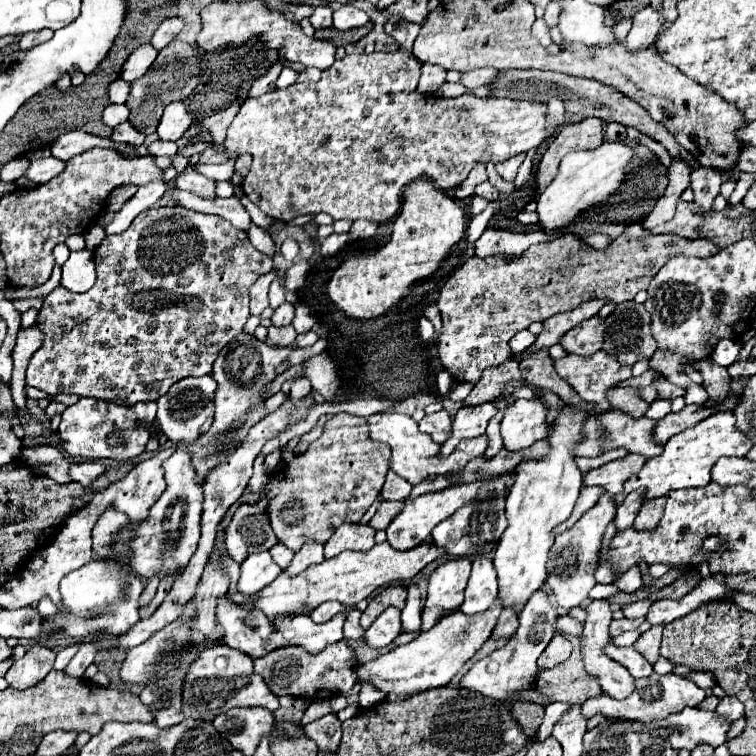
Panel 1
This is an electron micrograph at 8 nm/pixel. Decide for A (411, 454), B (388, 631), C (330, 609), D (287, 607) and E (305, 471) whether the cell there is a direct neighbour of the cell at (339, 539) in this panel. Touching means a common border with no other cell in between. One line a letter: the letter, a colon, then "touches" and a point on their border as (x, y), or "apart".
A: apart
B: apart
C: apart
D: touches (351, 550)
E: touches (338, 527)

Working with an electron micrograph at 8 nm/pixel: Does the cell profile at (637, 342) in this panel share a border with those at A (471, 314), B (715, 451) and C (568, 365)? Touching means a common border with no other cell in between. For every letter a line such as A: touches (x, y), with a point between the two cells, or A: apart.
A: touches (624, 301)
B: apart
C: touches (616, 358)

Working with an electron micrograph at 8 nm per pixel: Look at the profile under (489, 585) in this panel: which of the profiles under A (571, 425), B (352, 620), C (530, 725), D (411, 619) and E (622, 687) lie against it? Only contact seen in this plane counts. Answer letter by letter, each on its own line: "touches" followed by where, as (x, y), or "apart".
A: touches (496, 573)
B: apart
C: apart
D: apart
E: apart

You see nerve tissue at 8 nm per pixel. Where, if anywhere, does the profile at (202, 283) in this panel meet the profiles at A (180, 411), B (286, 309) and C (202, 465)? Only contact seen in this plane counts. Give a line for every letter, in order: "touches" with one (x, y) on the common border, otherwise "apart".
A: touches (182, 379)
B: apart
C: touches (222, 348)

